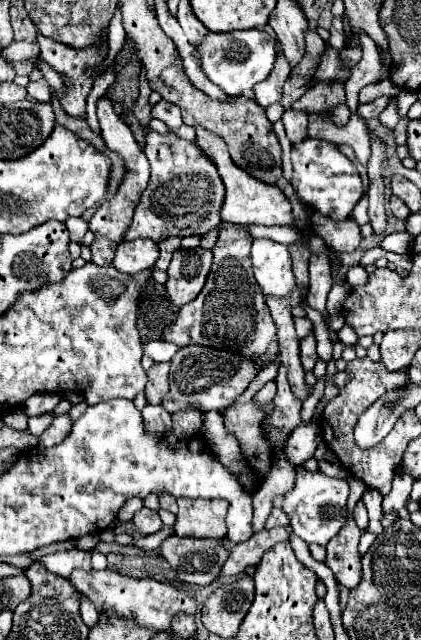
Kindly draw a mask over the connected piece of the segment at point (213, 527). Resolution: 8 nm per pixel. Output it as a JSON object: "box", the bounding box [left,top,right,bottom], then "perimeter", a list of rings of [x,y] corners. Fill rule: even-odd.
{"box":[175,498,229,538],"perimeter":[[[179,498],[177,502],[179,502],[177,524],[175,524],[177,536],[223,538],[227,534],[225,514],[227,514],[229,504],[225,500]]]}

